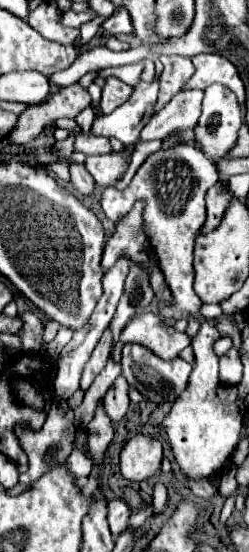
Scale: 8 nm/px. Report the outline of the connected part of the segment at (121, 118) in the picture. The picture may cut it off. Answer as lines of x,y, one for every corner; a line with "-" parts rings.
157,78
149,82
141,82
133,88
129,100
115,108
111,114
95,118
91,132
97,136
113,136
121,140
125,146
133,144
139,138
141,128
155,114
159,82

